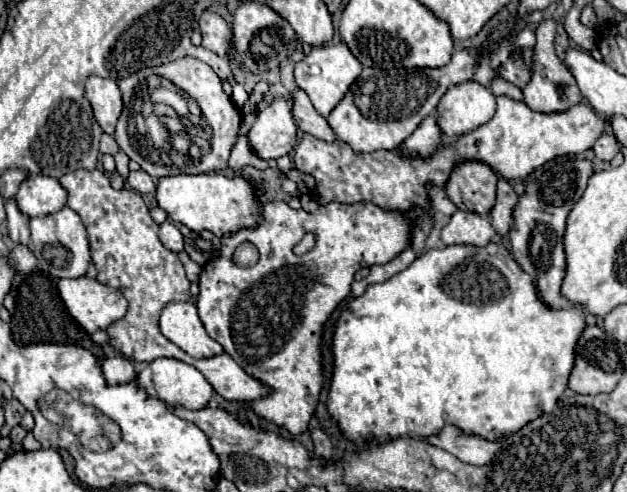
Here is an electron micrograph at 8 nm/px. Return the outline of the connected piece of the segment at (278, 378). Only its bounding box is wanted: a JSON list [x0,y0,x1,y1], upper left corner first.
[197,202,423,434]

